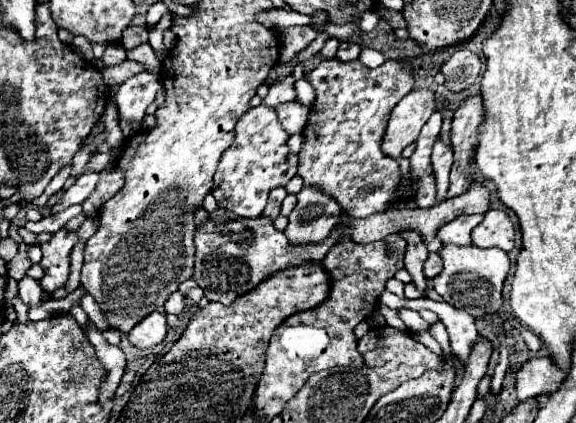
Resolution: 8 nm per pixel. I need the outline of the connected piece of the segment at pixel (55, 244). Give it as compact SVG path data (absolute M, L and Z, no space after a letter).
M59 229L53 233L51 241L41 243L43 259L41 265L45 269L45 277L41 279L43 291L55 291L67 283L69 277L69 265L71 265L71 251L77 245L79 237L75 231Z

